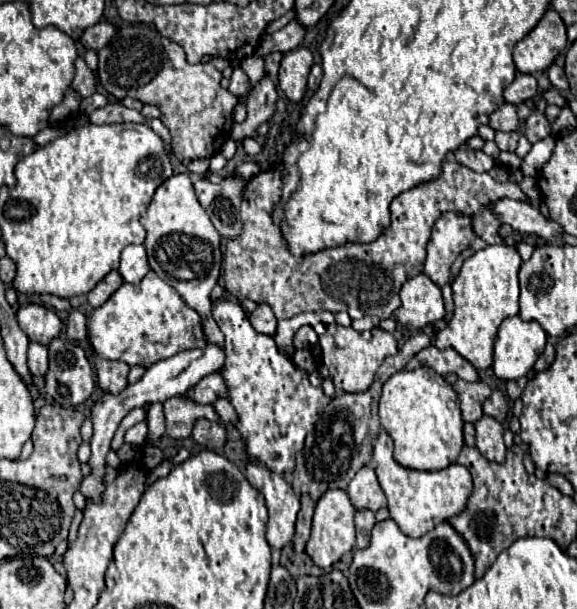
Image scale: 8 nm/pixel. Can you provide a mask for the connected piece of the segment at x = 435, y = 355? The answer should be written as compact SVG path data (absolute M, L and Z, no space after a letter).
M435 346L426 347L408 361L406 369L410 371L410 369L416 369L416 367L424 367L424 365L434 369L438 375L456 373L464 381L478 381L480 379L478 371L472 367L472 363L468 363L462 355L458 355L451 347L444 350Z

